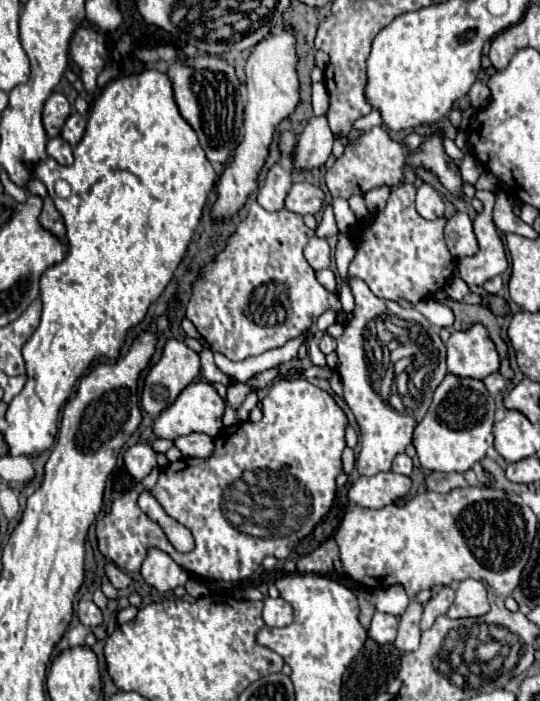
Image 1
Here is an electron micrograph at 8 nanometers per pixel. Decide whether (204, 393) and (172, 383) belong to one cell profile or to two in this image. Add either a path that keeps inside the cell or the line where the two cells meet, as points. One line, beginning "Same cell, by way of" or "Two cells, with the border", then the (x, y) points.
Two cells, with the border (153, 419), (157, 418), (161, 411), (169, 408), (170, 404), (177, 400), (177, 397), (187, 385), (201, 378)

